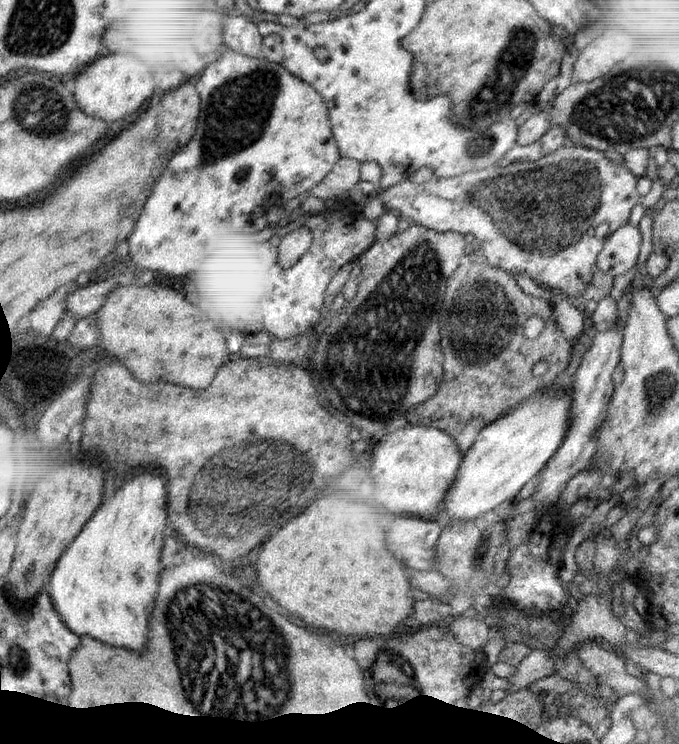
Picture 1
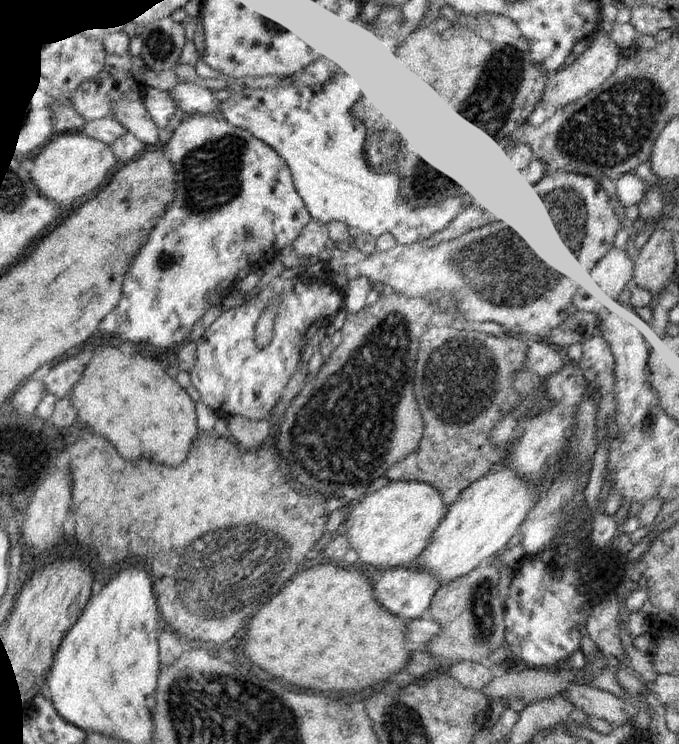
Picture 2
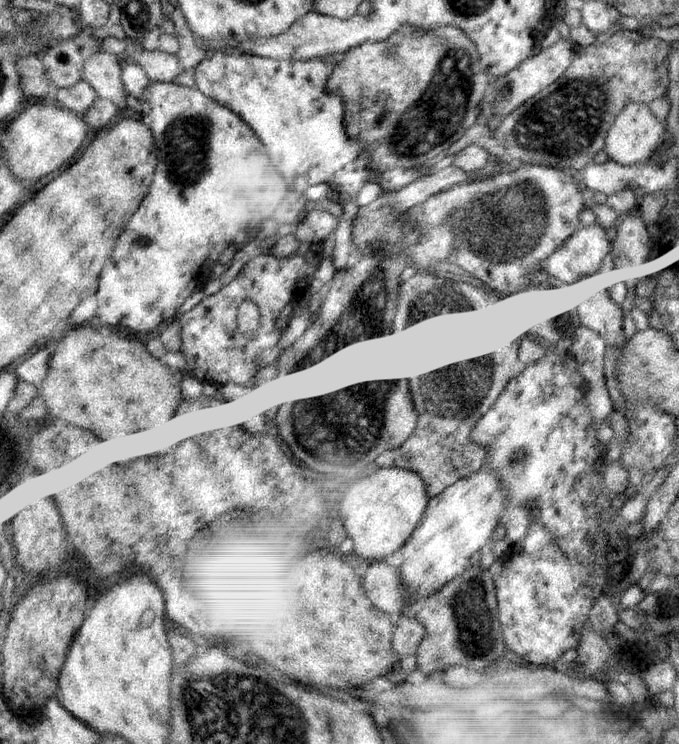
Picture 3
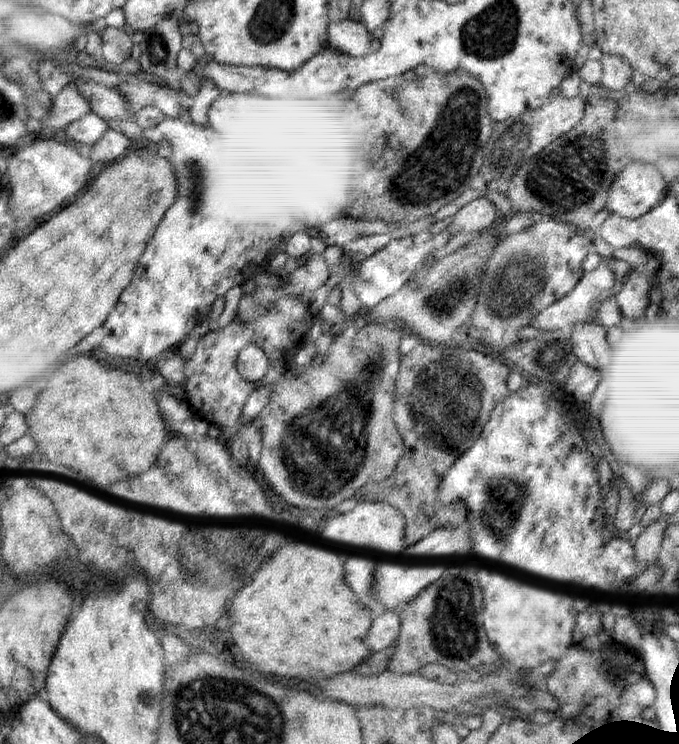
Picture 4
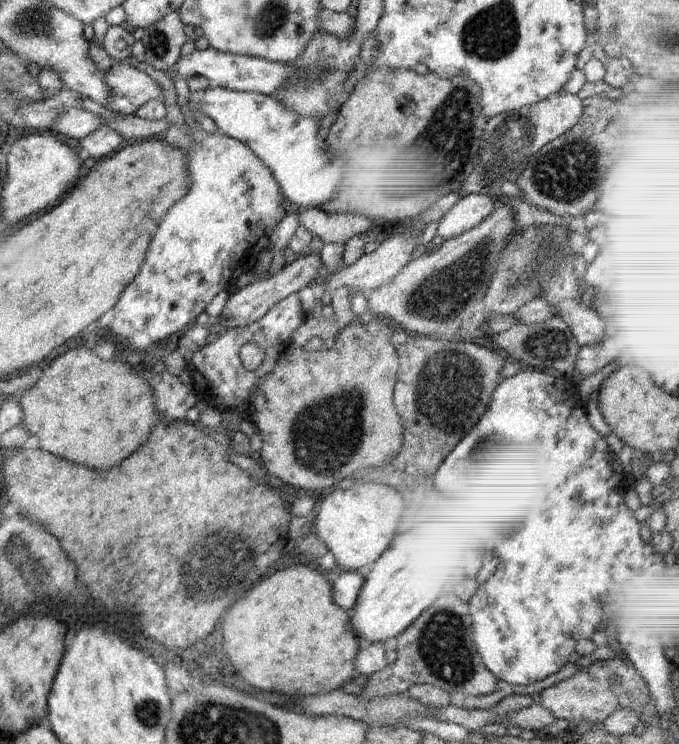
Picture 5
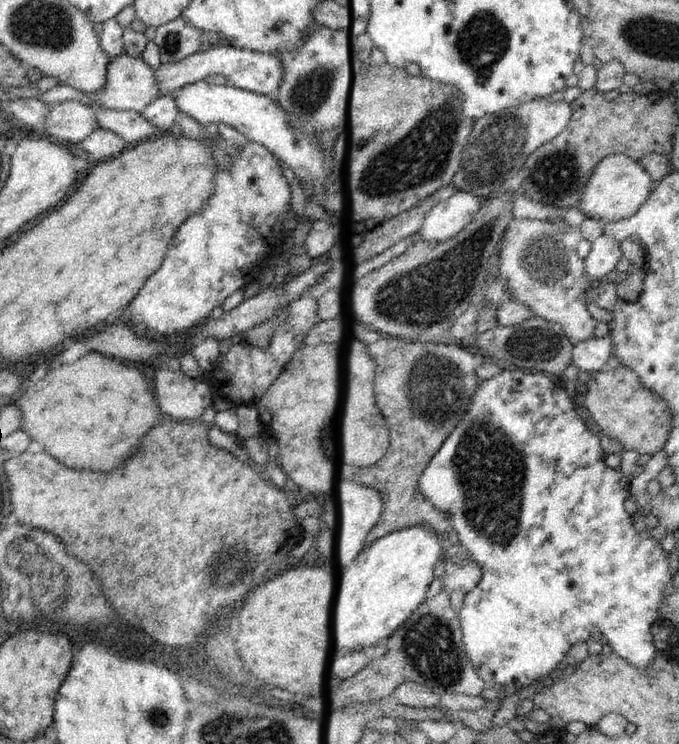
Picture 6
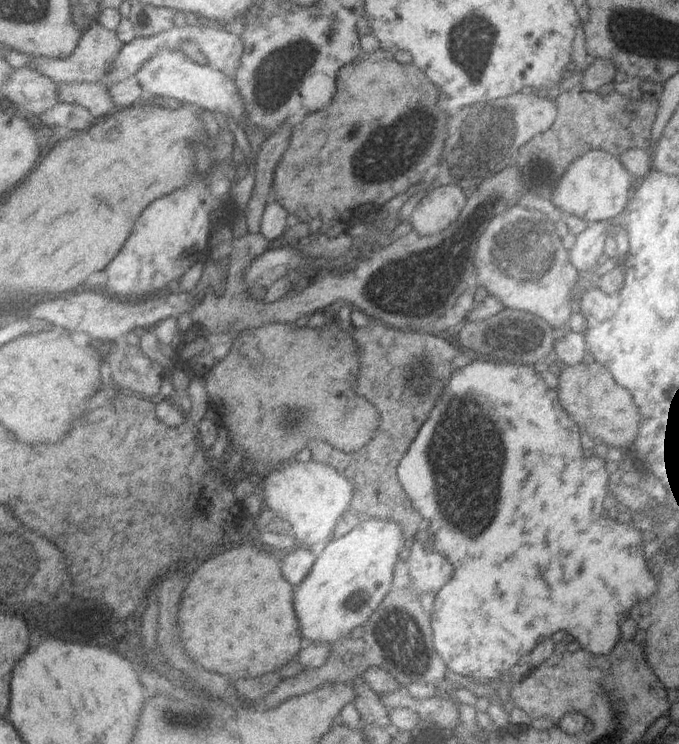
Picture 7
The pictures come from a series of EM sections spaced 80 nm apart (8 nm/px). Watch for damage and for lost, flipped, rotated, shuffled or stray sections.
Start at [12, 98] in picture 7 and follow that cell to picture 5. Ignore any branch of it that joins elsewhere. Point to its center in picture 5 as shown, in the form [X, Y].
[77, 124]

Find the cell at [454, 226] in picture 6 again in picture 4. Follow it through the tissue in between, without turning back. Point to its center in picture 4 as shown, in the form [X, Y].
[476, 217]

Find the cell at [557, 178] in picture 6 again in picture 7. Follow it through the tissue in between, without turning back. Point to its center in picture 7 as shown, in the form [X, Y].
[584, 122]

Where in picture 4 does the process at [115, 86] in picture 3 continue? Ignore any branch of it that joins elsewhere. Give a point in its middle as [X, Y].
[110, 104]

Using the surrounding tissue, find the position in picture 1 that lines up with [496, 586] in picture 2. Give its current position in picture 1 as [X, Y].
[495, 540]

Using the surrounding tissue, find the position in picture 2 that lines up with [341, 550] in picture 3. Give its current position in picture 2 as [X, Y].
[340, 563]

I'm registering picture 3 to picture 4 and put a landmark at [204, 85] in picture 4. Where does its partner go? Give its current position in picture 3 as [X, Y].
[185, 49]

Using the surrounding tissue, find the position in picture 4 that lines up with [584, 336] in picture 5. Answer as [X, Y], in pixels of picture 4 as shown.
[582, 346]

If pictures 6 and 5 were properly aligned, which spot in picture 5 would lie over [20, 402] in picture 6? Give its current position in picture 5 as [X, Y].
[12, 402]

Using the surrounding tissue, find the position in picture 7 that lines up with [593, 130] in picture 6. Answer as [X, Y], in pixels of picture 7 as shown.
[581, 124]

